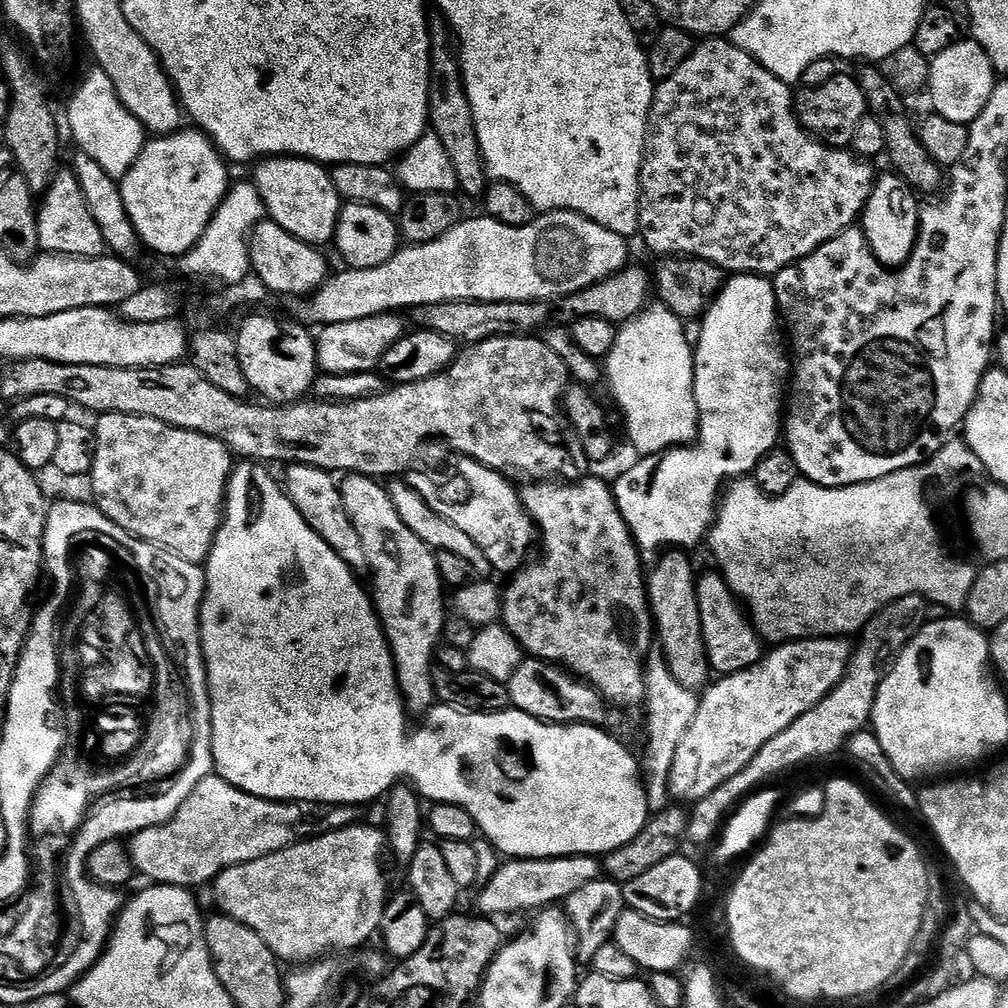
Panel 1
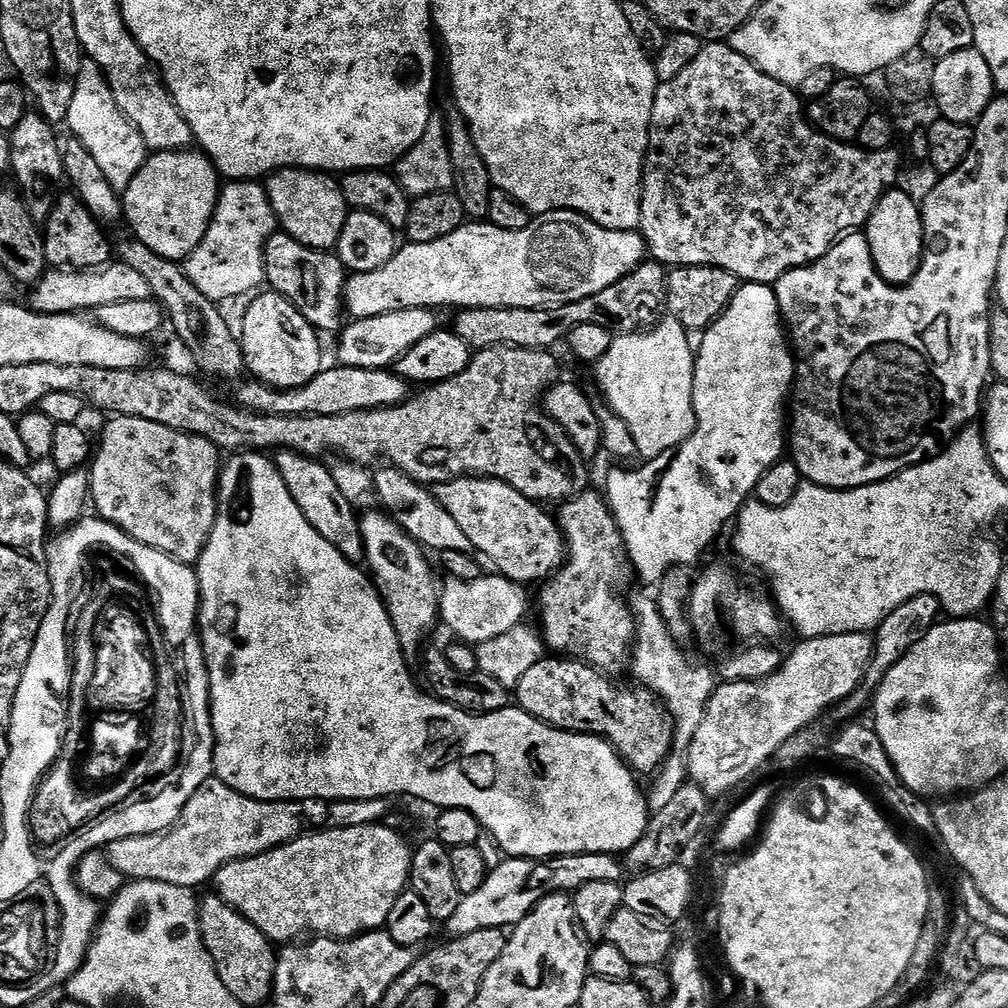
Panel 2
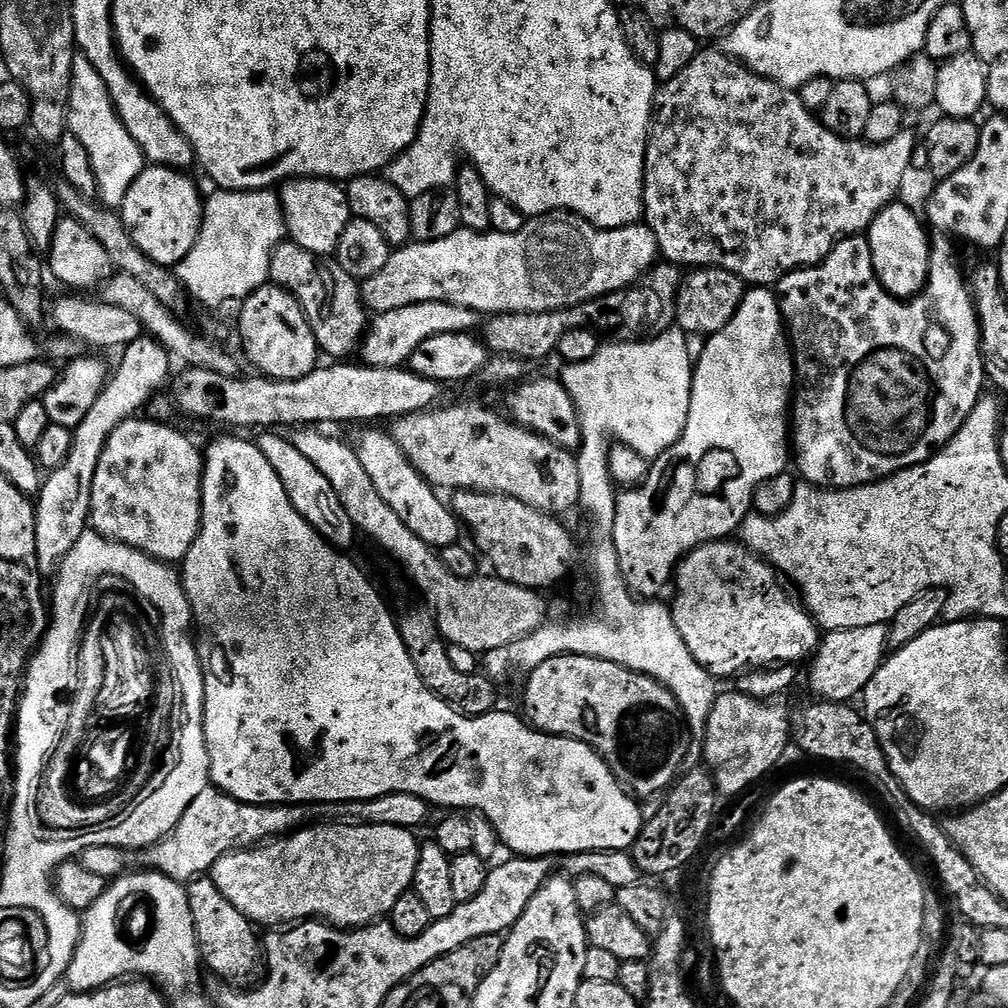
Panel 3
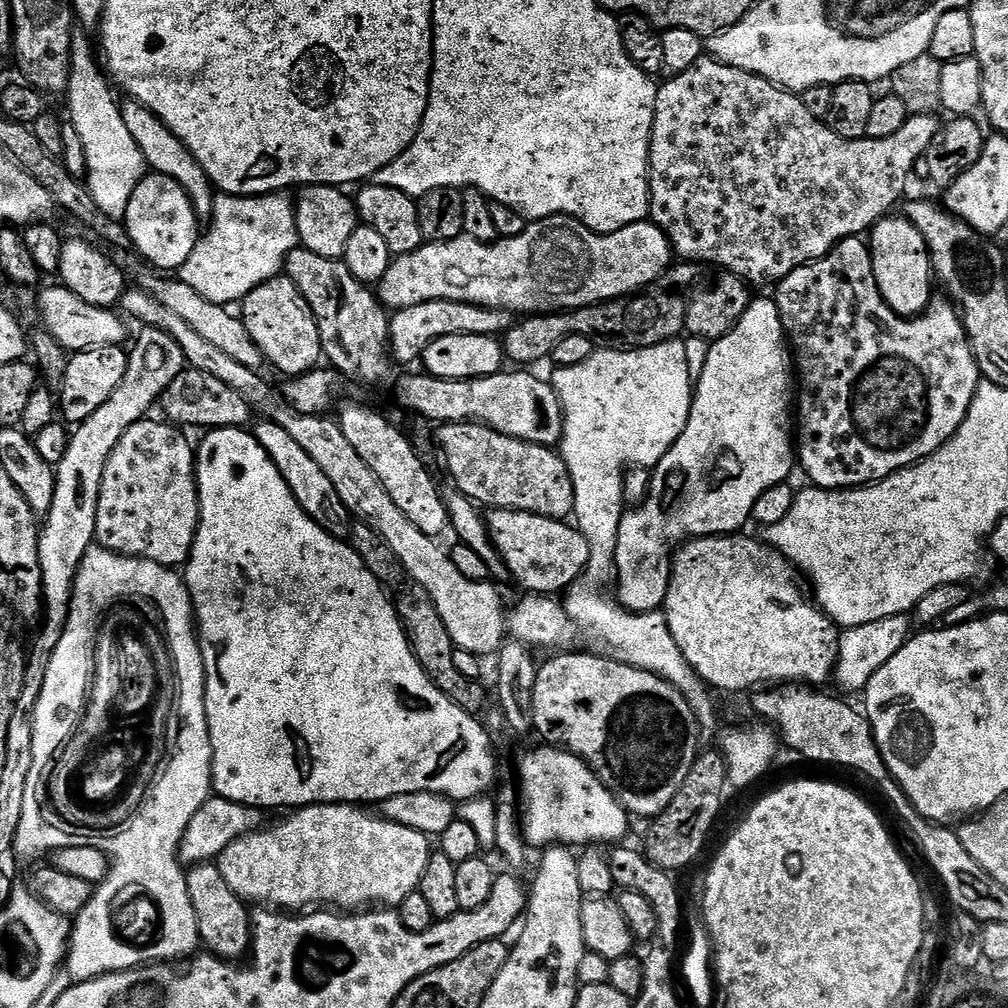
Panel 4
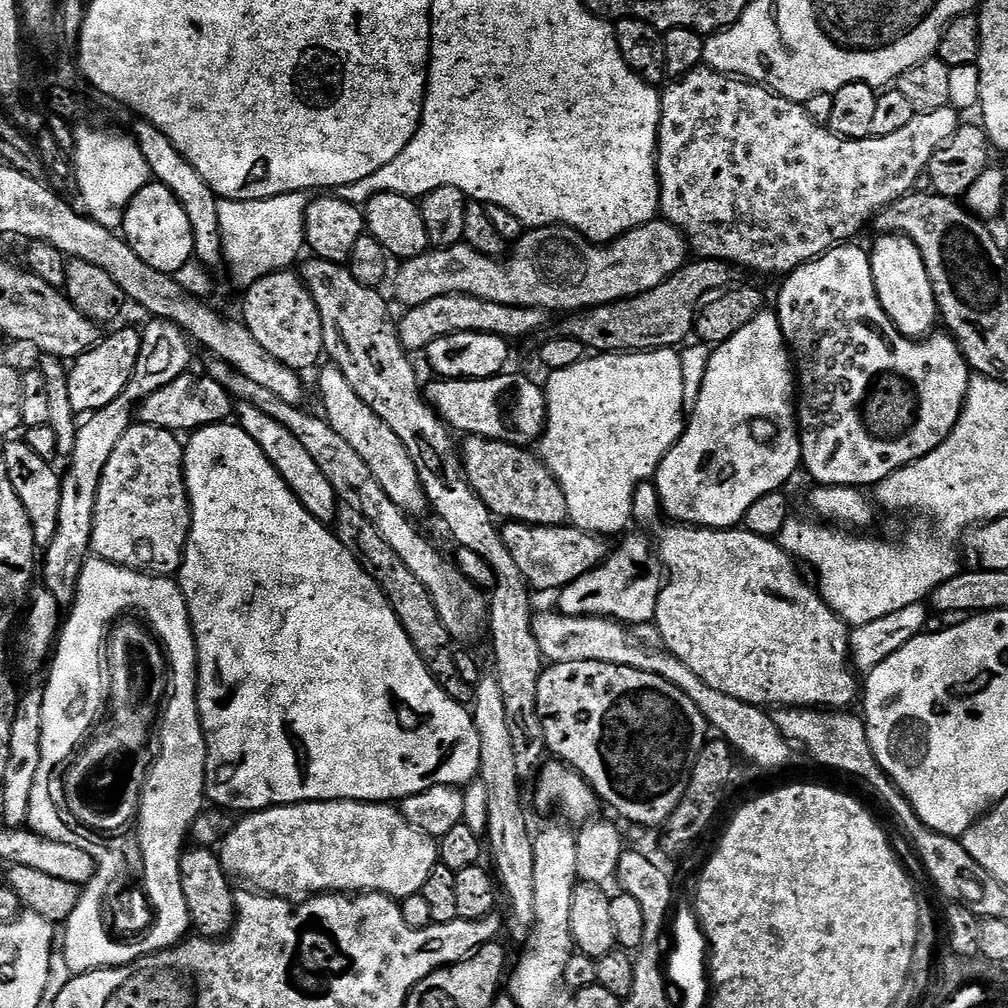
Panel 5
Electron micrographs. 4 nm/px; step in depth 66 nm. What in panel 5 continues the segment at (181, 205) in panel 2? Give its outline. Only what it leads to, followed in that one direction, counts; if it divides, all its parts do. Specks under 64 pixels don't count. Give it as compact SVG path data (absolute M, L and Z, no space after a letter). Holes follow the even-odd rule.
M149 182L128 203L124 210L122 235L128 245L146 262L146 266L154 266L154 270L178 274L182 266L186 266L194 256L194 234L190 230L190 218L186 218L186 210L166 190L166 186Z

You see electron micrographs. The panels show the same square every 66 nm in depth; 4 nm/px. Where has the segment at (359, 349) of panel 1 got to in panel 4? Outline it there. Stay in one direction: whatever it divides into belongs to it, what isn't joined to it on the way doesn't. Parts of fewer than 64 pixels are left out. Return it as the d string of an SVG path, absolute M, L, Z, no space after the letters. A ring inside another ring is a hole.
M435 300L418 306L406 306L393 311L390 316L390 356L400 364L412 364L423 357L426 346L450 334L482 334L499 337L514 323L513 313L500 308L479 308L477 304Z

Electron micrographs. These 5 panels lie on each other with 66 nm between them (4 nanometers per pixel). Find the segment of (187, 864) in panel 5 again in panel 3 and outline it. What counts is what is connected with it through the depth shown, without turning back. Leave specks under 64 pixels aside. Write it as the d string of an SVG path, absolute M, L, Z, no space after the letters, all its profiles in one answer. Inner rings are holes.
M210 878L191 881L187 890L196 930L196 945L200 947L200 955L207 971L209 968L214 975L224 979L225 985L241 990L259 984L266 968L266 957L261 937L256 937L257 925L247 920L242 910L237 910Z

